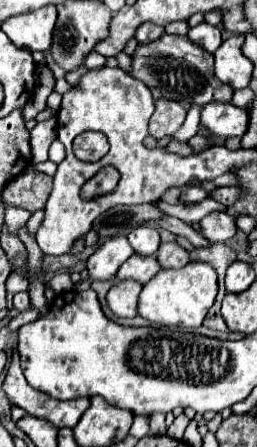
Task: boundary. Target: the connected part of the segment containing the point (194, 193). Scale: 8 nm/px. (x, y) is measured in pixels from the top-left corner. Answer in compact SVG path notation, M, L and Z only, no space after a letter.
M199 185L191 187L187 192L180 195L181 201L183 201L185 204L197 203L208 197L208 192Z

